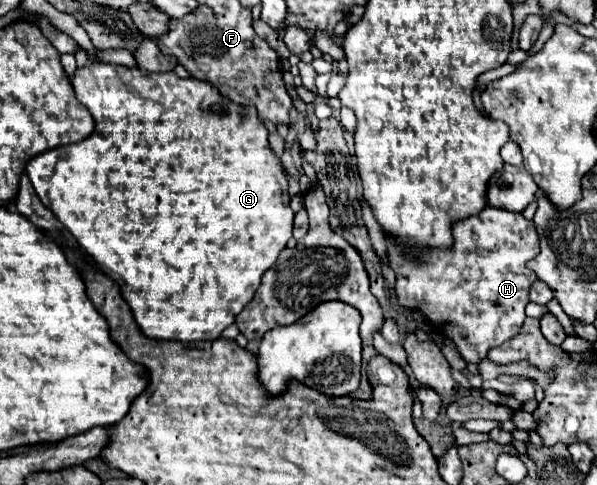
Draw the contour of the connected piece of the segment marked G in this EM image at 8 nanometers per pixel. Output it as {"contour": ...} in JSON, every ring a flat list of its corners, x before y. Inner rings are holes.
{"contour":[[95,63,77,69,73,75,73,89,77,99,89,109,95,119,95,131,79,143,49,149,27,163,27,175,39,195,39,199,57,215,57,219,73,233,77,243,95,259,99,269,111,277,119,287,129,303,137,325,141,331,153,339,177,339,183,343,199,341,199,339,217,339,221,337,223,329,235,321,241,309,253,299,261,275,277,261,279,253,291,239,293,229,293,211,289,207,289,185,281,167,281,161,275,159,269,141,267,129,257,119,253,109,245,109,241,105,231,103,229,99,223,101,219,91,201,79,189,77,181,79,175,73,149,73,145,75,139,69,129,69,123,65,111,63]]}

